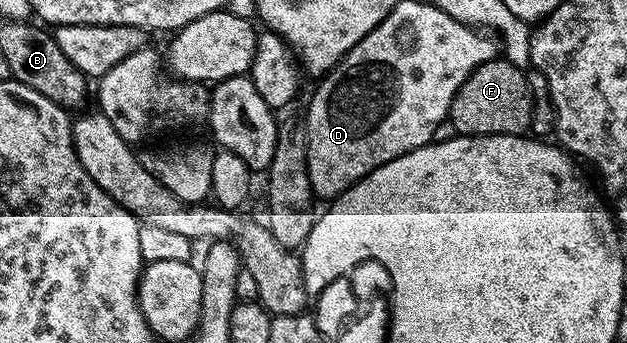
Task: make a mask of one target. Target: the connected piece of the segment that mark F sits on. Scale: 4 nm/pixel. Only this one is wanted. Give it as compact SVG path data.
M495 59L476 67L468 79L456 91L452 99L448 120L454 124L456 131L463 137L483 137L484 135L522 135L530 129L534 114L534 96L530 93L530 84L523 70L516 68L511 61Z

